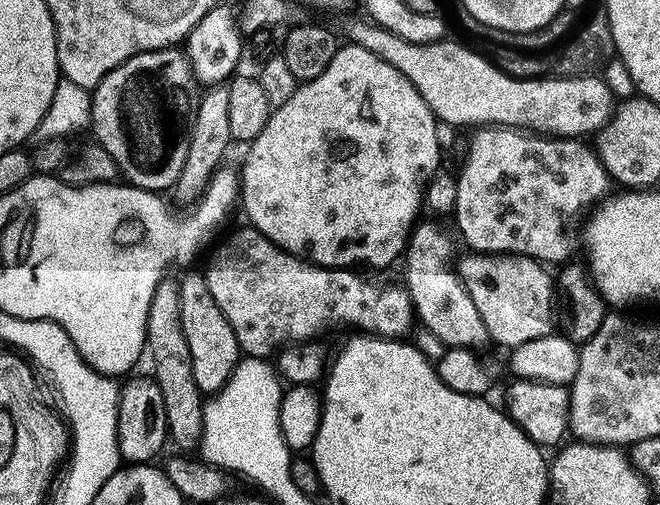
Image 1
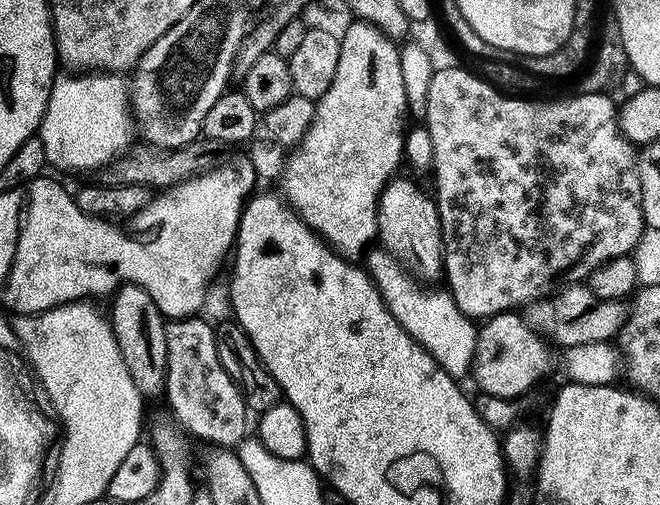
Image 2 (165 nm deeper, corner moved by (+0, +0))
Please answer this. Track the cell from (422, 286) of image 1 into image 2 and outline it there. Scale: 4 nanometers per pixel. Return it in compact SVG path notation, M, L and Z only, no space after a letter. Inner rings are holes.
M393 177L383 189L376 205L377 239L381 247L393 253L419 279L434 278L443 273L444 236L441 234L440 212L435 201L428 197L408 178Z

